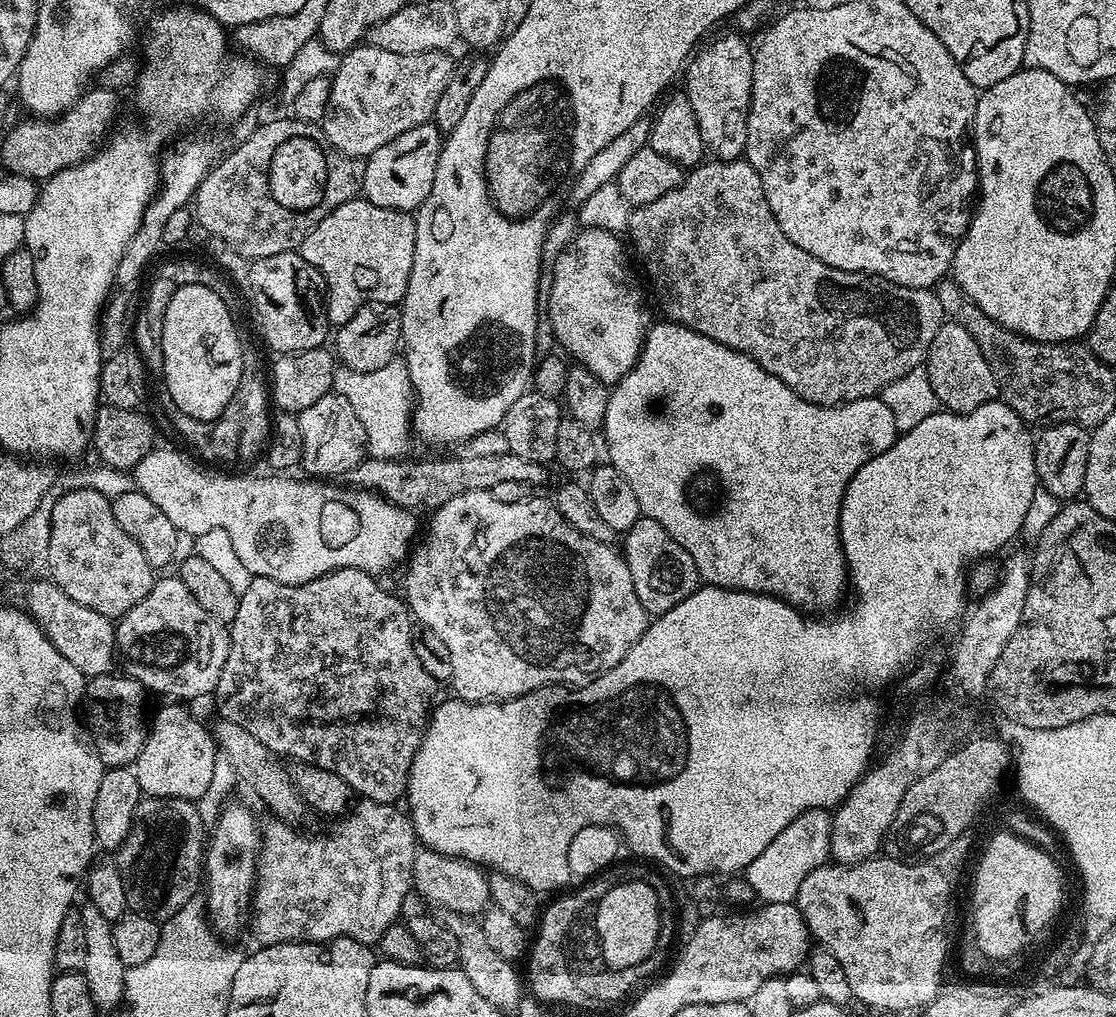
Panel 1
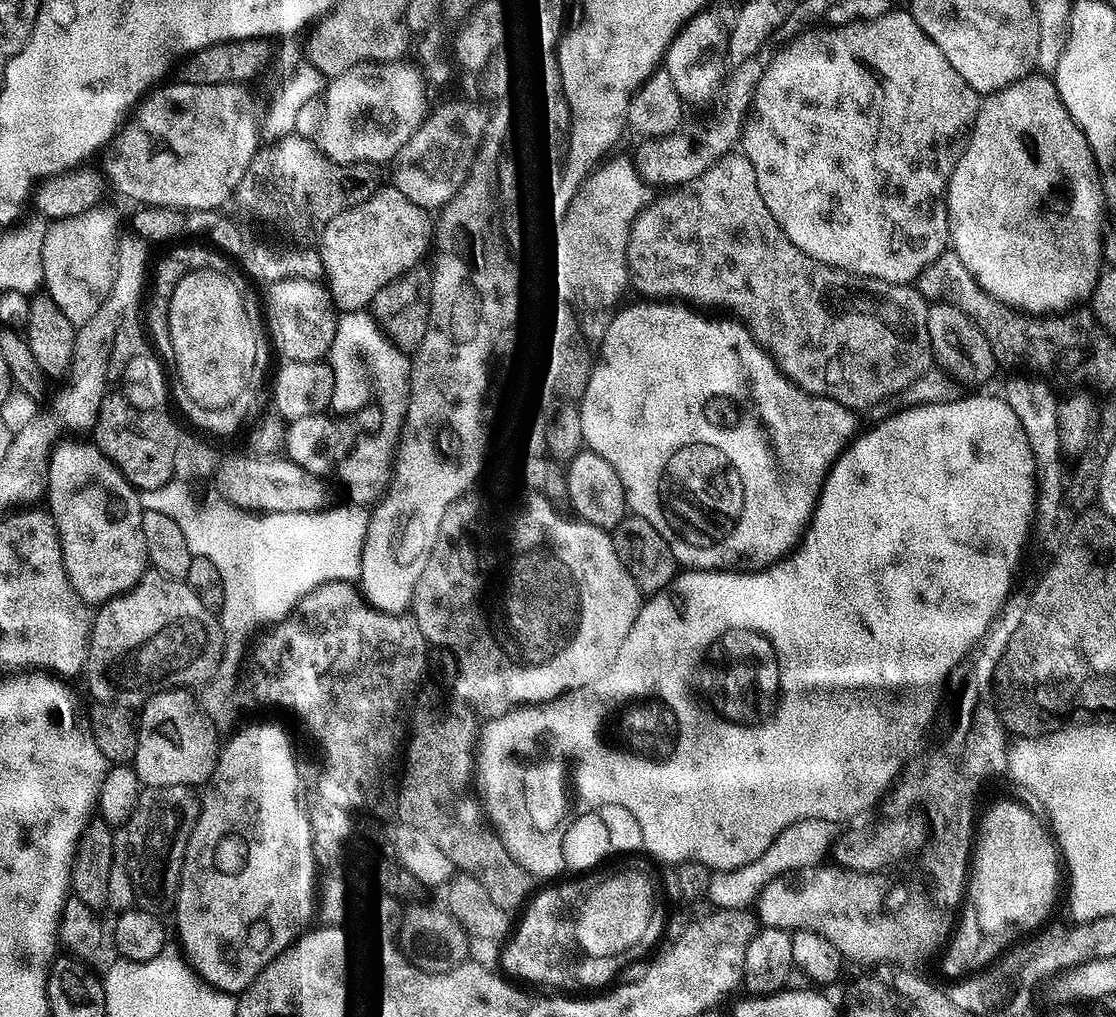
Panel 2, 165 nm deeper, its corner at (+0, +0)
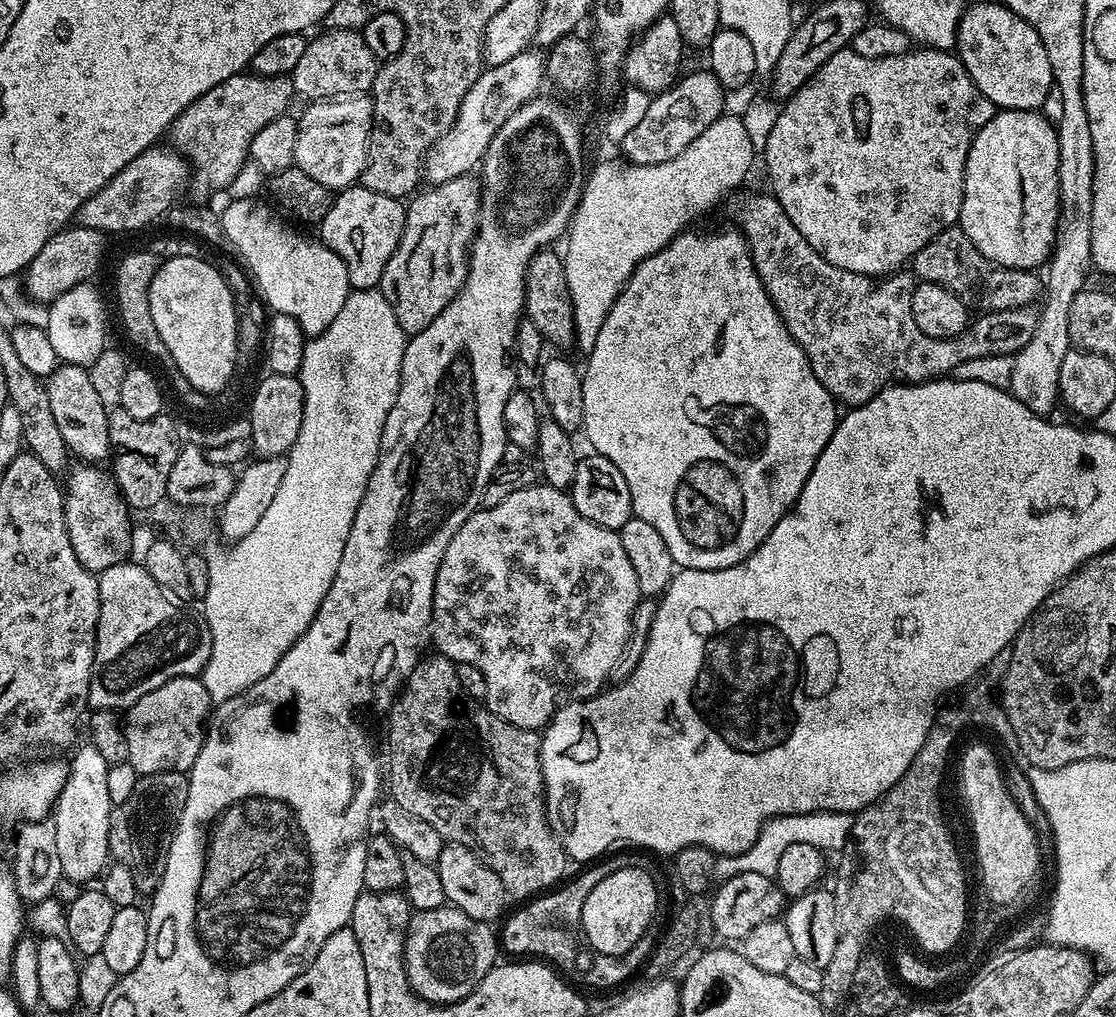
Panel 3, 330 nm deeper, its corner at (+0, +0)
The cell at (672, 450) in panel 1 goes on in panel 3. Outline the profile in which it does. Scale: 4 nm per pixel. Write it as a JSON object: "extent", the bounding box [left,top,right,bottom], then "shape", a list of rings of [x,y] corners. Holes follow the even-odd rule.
{"extent":[582,228,838,570],"shape":[[[724,228],[721,232],[679,232],[665,248],[641,261],[606,315],[593,350],[587,353],[588,365],[582,368],[586,377],[582,386],[582,432],[592,443],[591,451],[614,462],[614,466],[622,470],[626,486],[630,486],[633,517],[650,522],[650,526],[662,534],[662,542],[666,542],[677,566],[694,570],[729,568],[754,554],[754,550],[766,542],[770,530],[788,515],[802,494],[802,486],[806,486],[806,478],[810,478],[818,454],[826,450],[826,442],[830,442],[838,423],[837,401],[832,399],[826,386],[814,378],[812,364],[802,346],[798,346],[790,330],[786,330],[770,294],[766,294],[766,286],[762,286],[762,278],[758,278],[744,233],[732,228]]]}

